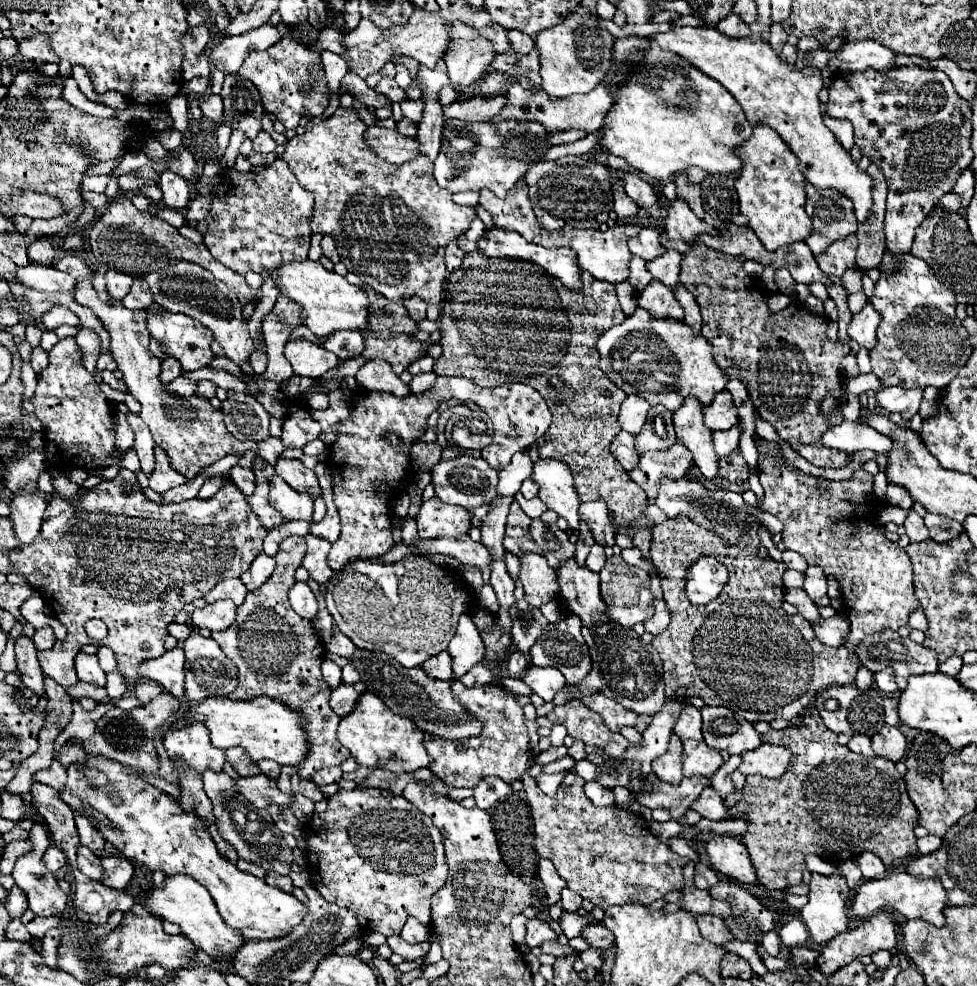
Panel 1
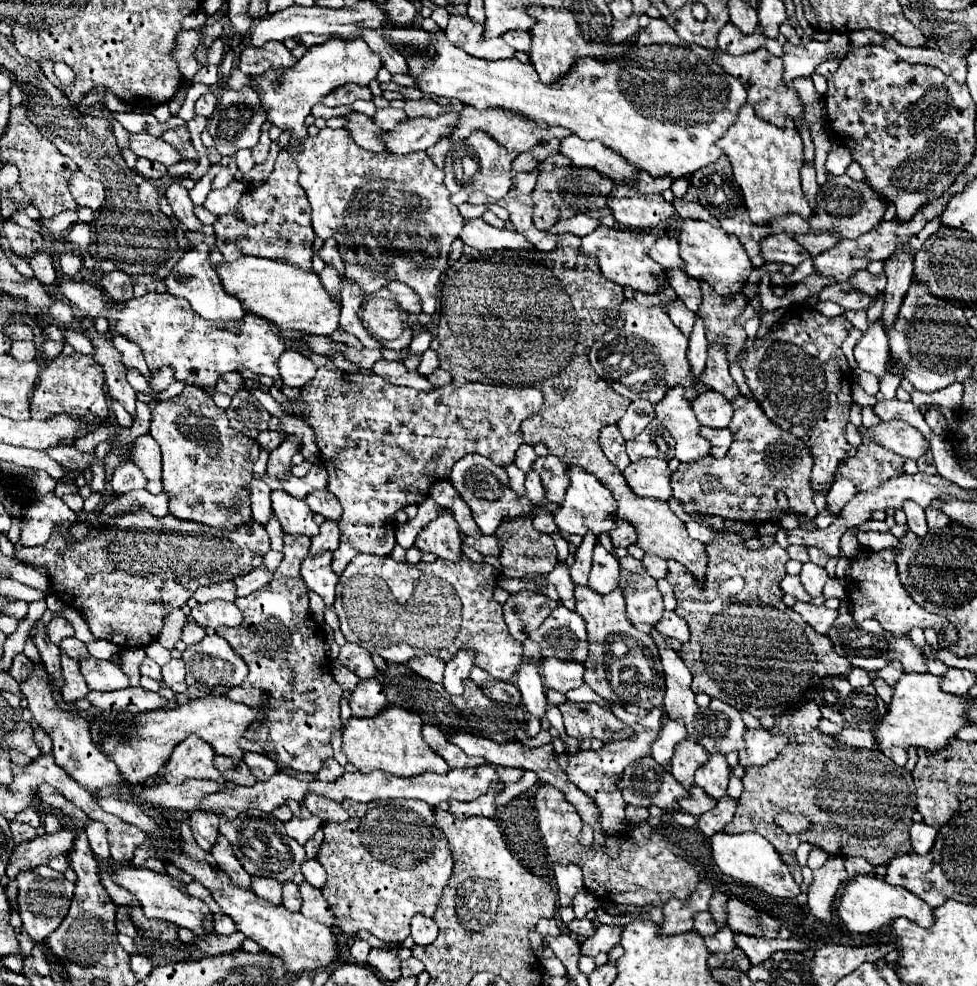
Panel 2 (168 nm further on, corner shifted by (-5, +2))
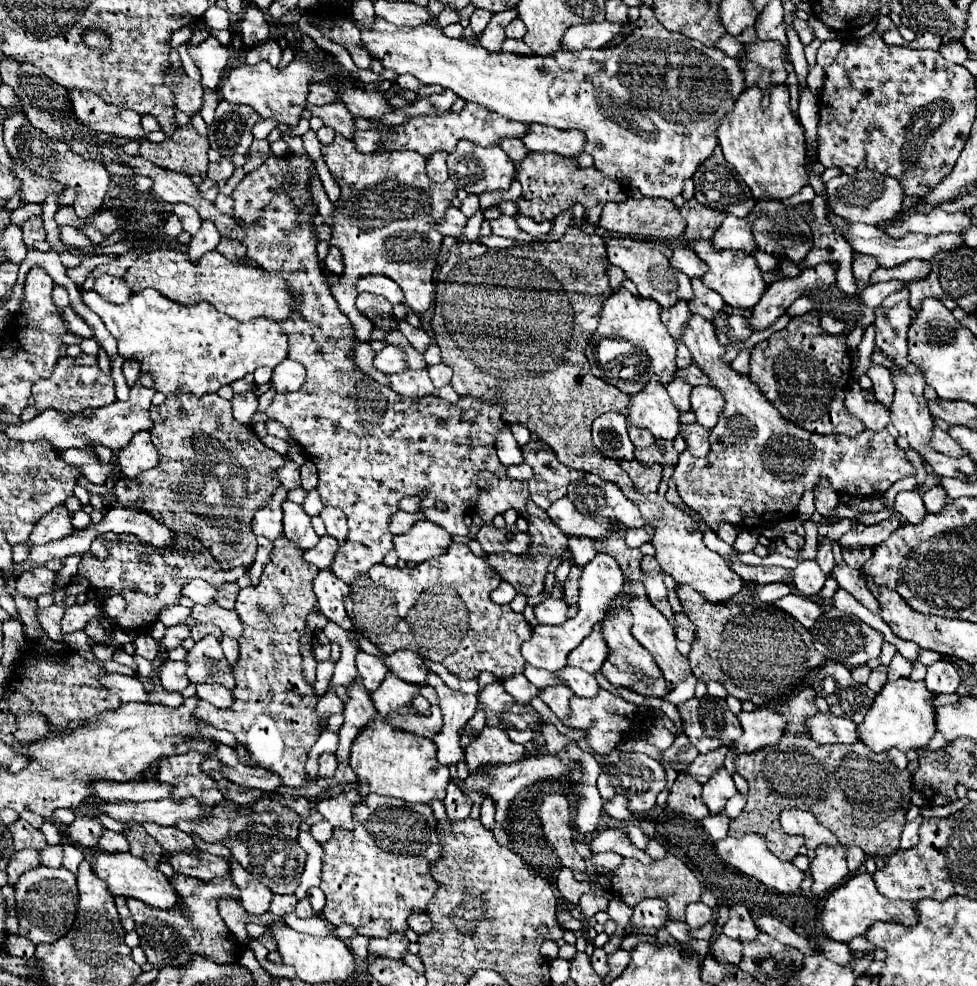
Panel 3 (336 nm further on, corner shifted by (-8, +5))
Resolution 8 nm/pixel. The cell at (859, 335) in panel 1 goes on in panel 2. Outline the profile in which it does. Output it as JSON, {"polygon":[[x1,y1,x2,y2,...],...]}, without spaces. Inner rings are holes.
{"polygon":[[879,321,871,323,869,329,855,345,855,359,863,371,869,371,877,377,883,377,889,363,889,345,887,333]]}

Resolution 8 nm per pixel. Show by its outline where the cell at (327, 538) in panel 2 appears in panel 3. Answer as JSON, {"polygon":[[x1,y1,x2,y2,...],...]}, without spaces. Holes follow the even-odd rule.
{"polygon":[[324,536,316,544,316,548,304,552,304,560,314,564,320,570,320,568,328,568,332,564,336,552,338,552,338,542,334,538,330,538,330,536]]}

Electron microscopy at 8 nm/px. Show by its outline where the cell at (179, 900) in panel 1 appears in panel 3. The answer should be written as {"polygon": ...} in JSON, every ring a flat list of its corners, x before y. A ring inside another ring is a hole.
{"polygon":[[94,852,92,854,92,860,90,860,90,866,92,870,96,872,96,876,100,880,106,882,108,890,114,894,114,896,124,896,124,898,138,898,142,902,146,902,148,906,152,908,162,908,162,910,168,910,172,906,176,906,176,892,172,890,168,878,158,872,156,868,150,868,142,858,136,858,128,852,124,854,108,854,108,852]]}

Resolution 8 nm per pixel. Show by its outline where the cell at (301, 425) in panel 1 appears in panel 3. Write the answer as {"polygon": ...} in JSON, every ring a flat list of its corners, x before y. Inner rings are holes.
{"polygon":[[288,460,284,468,276,470,276,472,274,472,274,476,282,482,282,486,284,486,288,492,300,486,300,468,298,468,292,460]]}

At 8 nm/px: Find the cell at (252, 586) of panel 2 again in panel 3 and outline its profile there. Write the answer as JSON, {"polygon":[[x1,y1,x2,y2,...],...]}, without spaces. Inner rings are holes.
{"polygon":[[224,584,222,588,218,588,216,596,214,596,214,602,220,606,220,608,234,608,234,602,236,602,236,594,238,594,238,584]]}

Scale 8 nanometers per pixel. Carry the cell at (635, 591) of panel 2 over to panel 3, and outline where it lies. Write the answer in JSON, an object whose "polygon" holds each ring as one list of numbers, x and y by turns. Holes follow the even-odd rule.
{"polygon":[[644,556,642,560,642,572,644,572,644,586,646,586,646,592,648,592,648,598,652,600,652,604,668,618,672,620,674,612,668,604,668,588,664,586,664,580,662,580,662,568,660,564,656,562,656,558,652,556]]}

